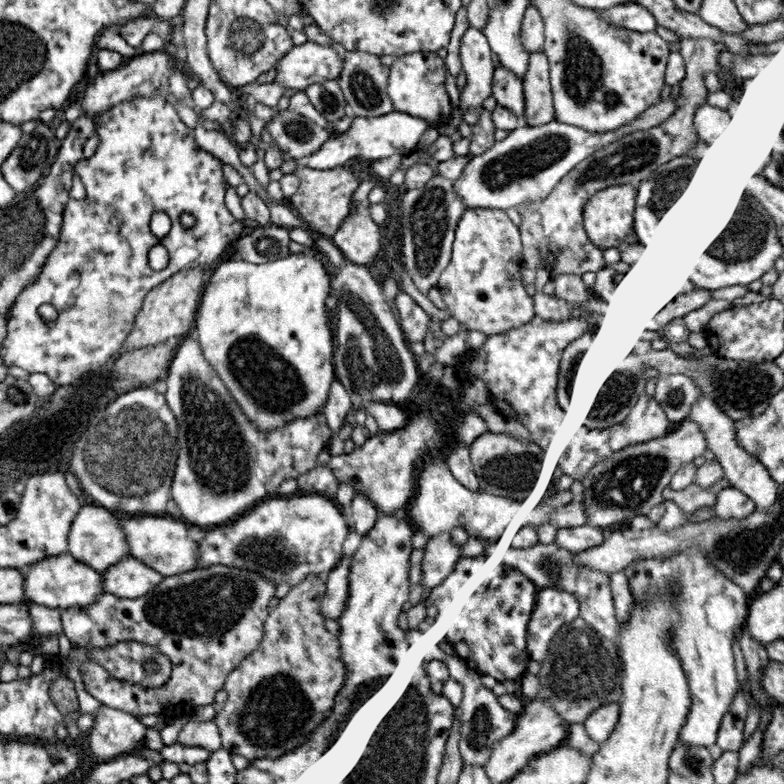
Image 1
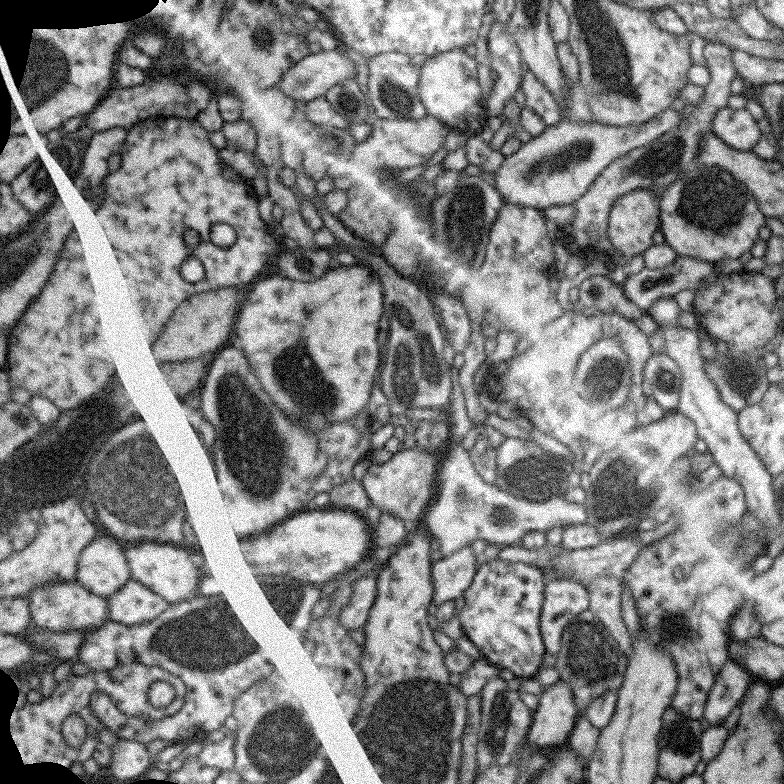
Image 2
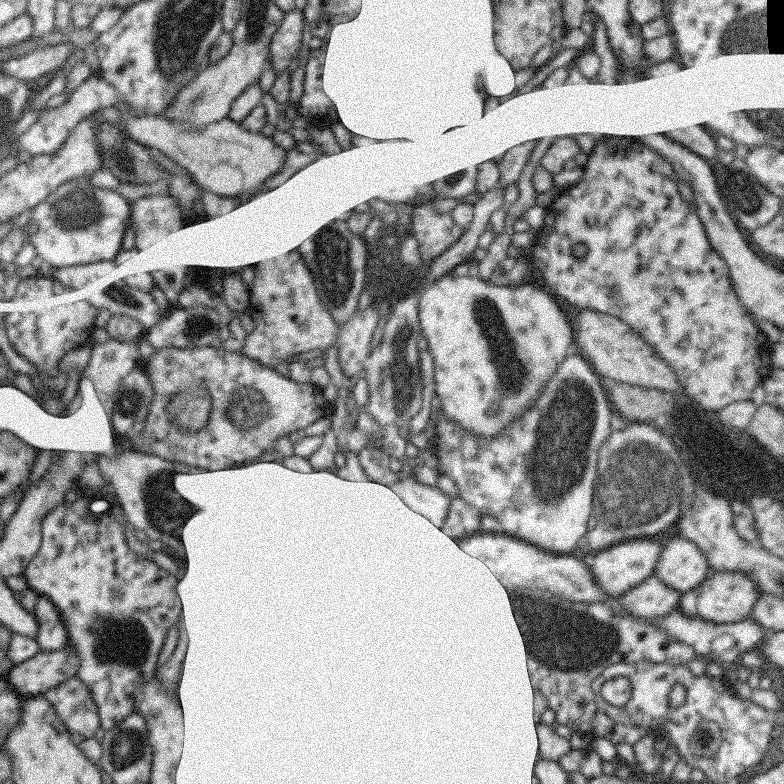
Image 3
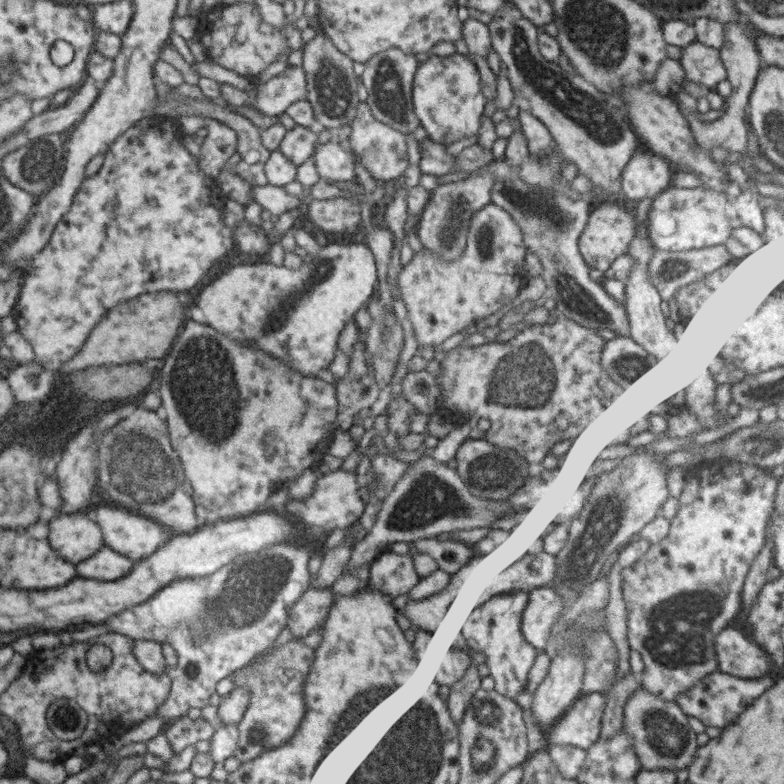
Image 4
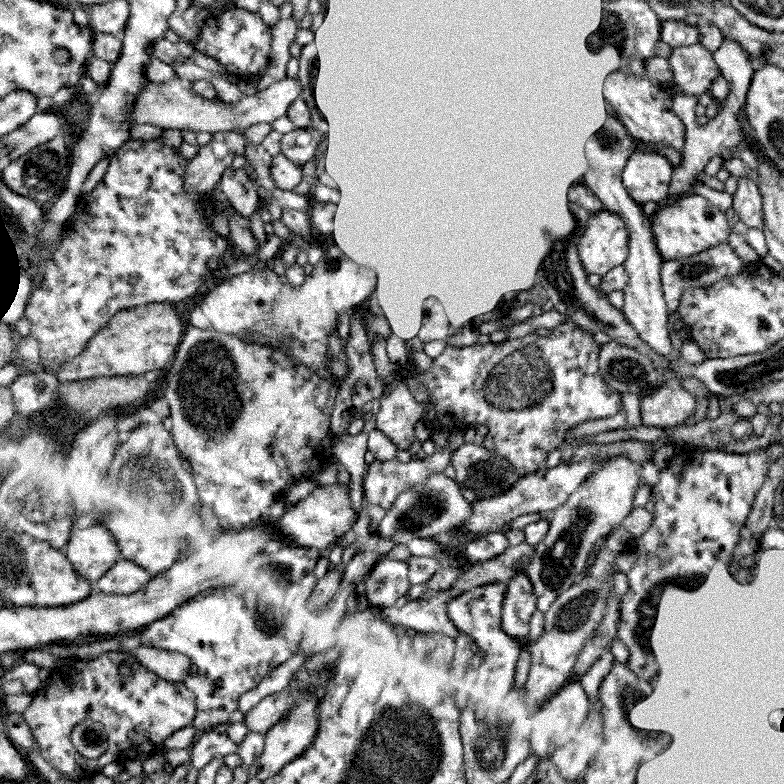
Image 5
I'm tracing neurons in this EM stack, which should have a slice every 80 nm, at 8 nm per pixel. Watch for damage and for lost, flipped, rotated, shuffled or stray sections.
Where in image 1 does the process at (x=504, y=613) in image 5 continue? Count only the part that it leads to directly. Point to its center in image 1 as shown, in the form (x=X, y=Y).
(x=555, y=607)

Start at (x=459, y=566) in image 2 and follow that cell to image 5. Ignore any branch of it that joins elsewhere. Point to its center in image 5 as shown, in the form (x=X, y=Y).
(x=385, y=583)

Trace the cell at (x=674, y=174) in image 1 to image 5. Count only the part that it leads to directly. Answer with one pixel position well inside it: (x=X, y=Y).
(x=688, y=224)

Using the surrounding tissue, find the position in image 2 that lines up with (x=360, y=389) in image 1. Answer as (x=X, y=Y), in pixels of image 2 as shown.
(x=402, y=404)

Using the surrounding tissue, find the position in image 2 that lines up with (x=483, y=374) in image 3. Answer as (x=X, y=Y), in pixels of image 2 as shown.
(x=322, y=359)

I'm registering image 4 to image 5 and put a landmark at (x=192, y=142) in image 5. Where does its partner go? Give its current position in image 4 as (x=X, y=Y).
(x=192, y=138)

